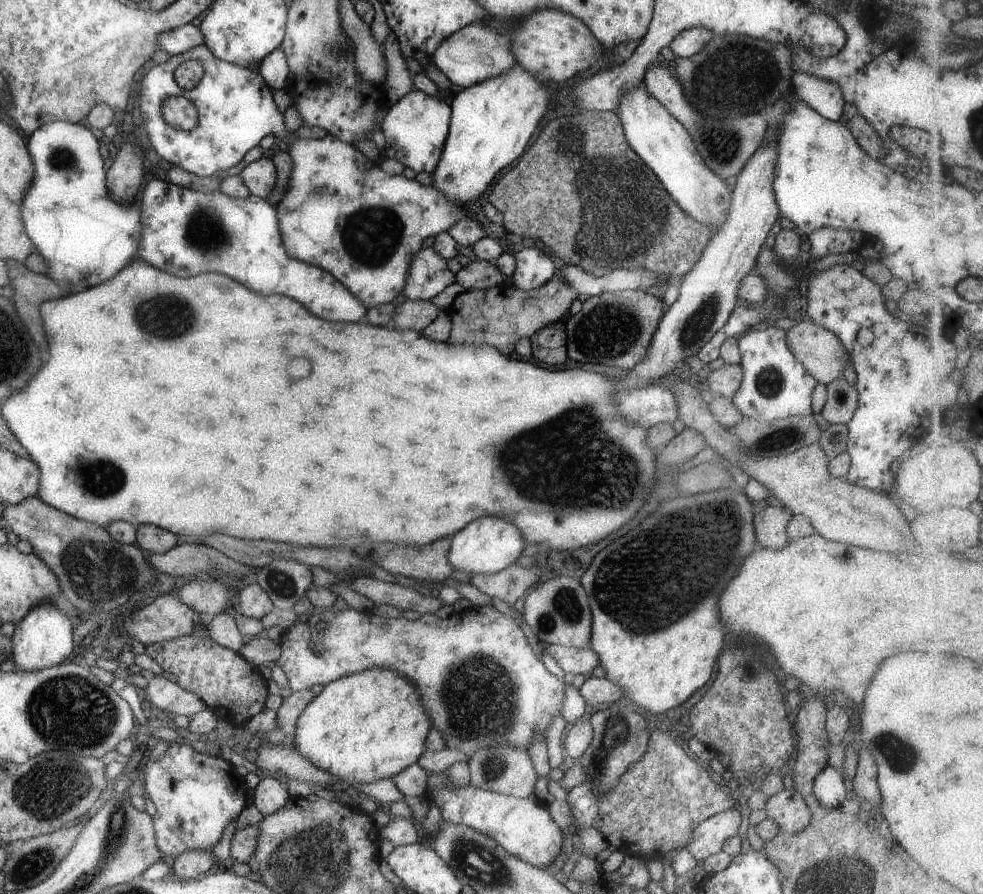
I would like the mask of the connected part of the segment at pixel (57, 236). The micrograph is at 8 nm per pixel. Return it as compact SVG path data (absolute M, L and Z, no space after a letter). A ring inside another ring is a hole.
M52 121L38 127L29 136L29 151L36 165L34 180L22 201L26 234L45 259L49 277L64 284L70 282L78 290L93 287L111 279L128 263L140 244L142 234L141 212L134 206L136 200L127 205L115 201L106 188L107 172L100 155L100 140L87 127L79 123Z

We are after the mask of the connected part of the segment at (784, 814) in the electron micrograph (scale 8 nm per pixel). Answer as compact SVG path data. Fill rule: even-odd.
M793 787L784 788L767 799L765 810L779 830L788 834L802 832L810 824L812 816L805 798Z

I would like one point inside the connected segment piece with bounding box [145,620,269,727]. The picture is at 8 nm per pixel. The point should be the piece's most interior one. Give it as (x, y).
(235, 690)

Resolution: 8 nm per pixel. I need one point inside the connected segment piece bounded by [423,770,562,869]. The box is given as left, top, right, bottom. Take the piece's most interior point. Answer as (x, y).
(524, 827)

